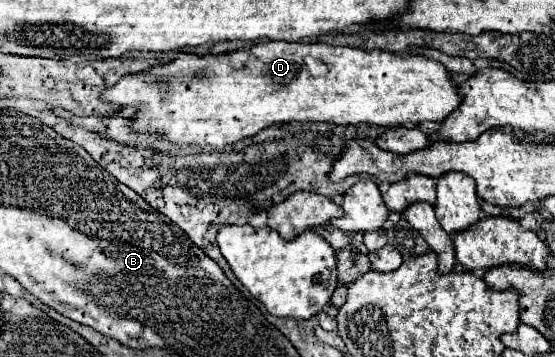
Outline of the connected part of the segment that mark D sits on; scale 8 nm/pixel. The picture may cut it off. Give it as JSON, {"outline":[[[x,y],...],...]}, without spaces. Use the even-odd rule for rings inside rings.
{"outline":[[[263,42],[223,56],[179,54],[171,64],[123,76],[119,84],[103,94],[103,98],[123,108],[137,106],[139,112],[133,118],[133,128],[143,134],[153,132],[179,146],[211,146],[223,150],[237,140],[255,136],[263,128],[291,120],[333,122],[343,126],[363,122],[379,126],[403,126],[423,120],[441,122],[461,104],[463,96],[447,68],[425,56],[401,56],[387,50],[369,52],[321,42]]]}

